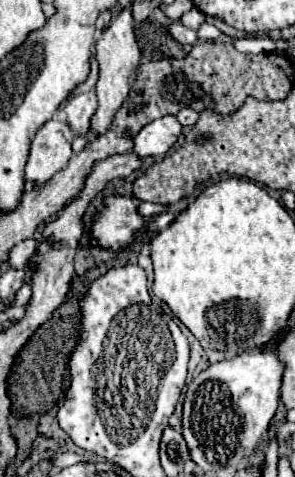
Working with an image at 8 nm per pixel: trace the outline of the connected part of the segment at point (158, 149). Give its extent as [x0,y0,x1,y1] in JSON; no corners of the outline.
[135,115,183,157]

